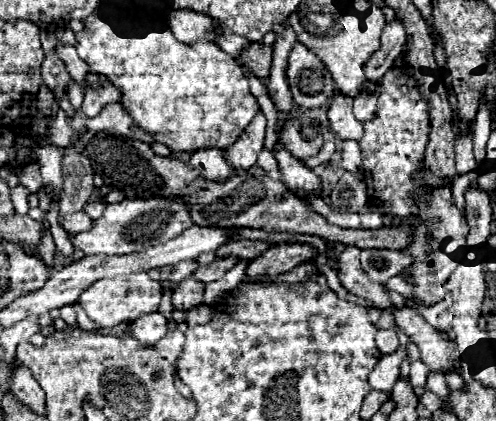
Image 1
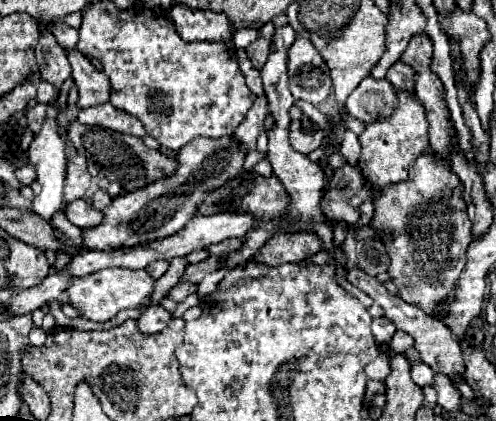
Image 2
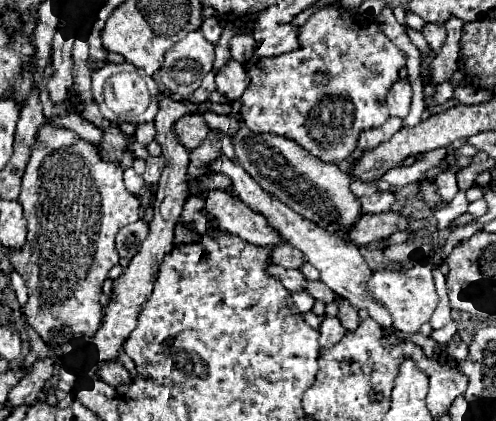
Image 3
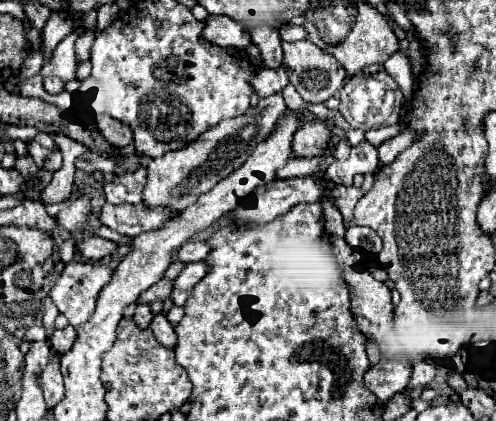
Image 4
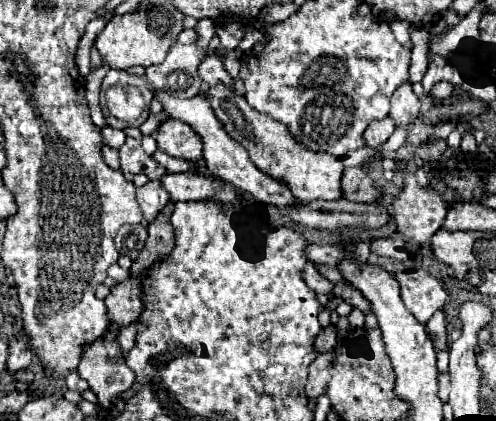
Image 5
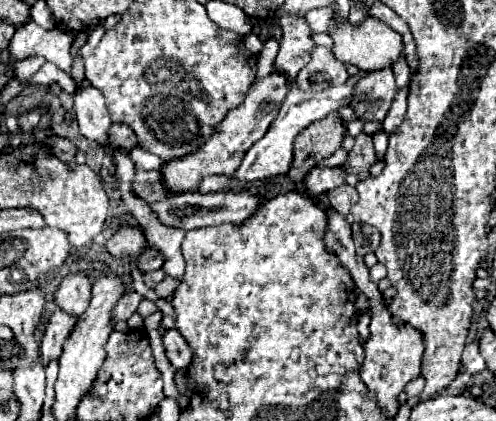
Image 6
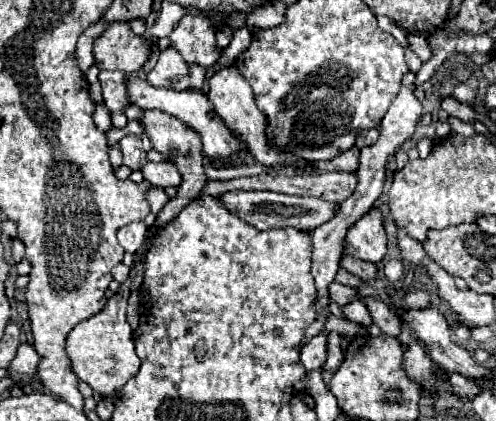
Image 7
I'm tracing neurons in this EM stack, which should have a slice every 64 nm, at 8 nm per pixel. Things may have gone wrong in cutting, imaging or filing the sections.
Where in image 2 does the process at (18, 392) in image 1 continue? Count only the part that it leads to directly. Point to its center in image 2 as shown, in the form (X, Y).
(33, 395)

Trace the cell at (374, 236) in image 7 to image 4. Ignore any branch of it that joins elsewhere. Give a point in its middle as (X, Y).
(95, 248)

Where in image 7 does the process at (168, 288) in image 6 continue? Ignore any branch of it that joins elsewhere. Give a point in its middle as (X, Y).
(340, 295)

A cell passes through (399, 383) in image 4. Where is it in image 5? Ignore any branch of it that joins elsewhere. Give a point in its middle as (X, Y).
(103, 368)

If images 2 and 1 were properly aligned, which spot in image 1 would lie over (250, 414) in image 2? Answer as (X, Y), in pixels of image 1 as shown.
(252, 420)

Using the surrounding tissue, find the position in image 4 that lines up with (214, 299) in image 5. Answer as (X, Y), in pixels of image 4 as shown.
(281, 299)

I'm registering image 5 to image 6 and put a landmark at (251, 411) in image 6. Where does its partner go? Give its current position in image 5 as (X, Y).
(244, 411)

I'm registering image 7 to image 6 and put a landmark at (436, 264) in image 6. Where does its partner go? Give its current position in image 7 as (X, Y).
(59, 264)

